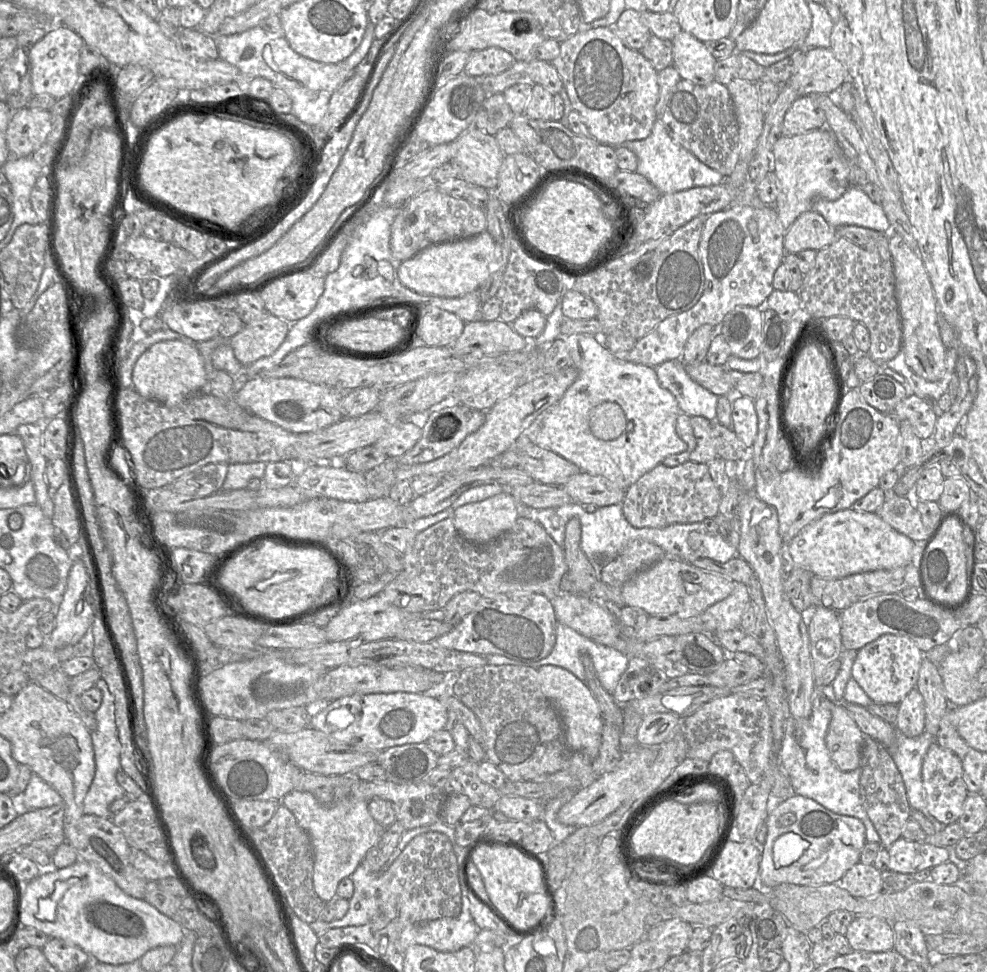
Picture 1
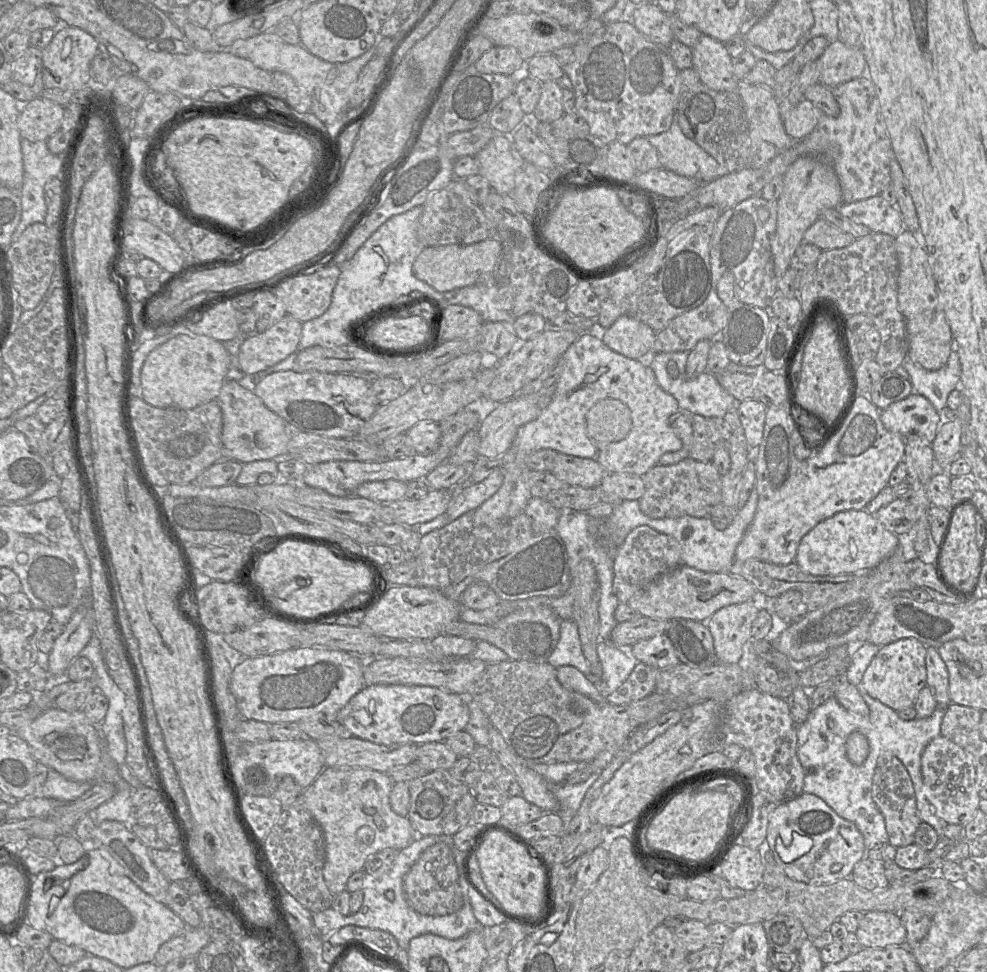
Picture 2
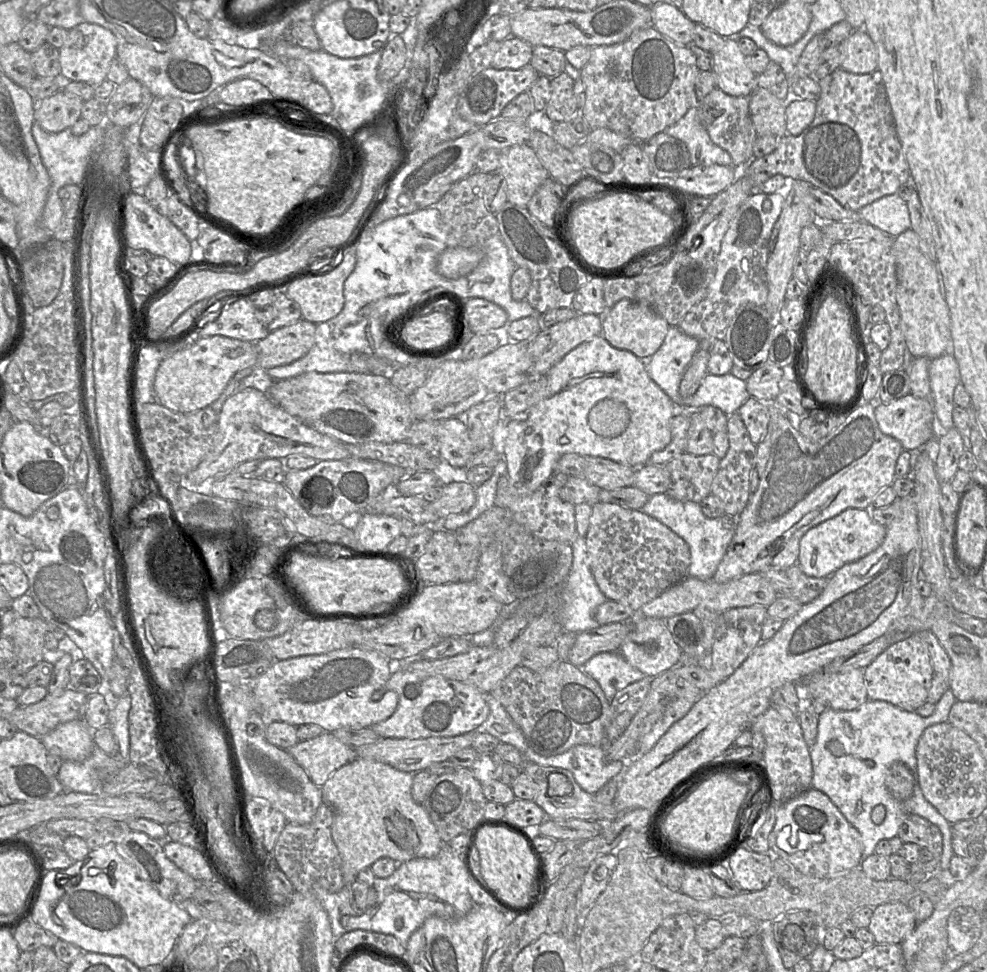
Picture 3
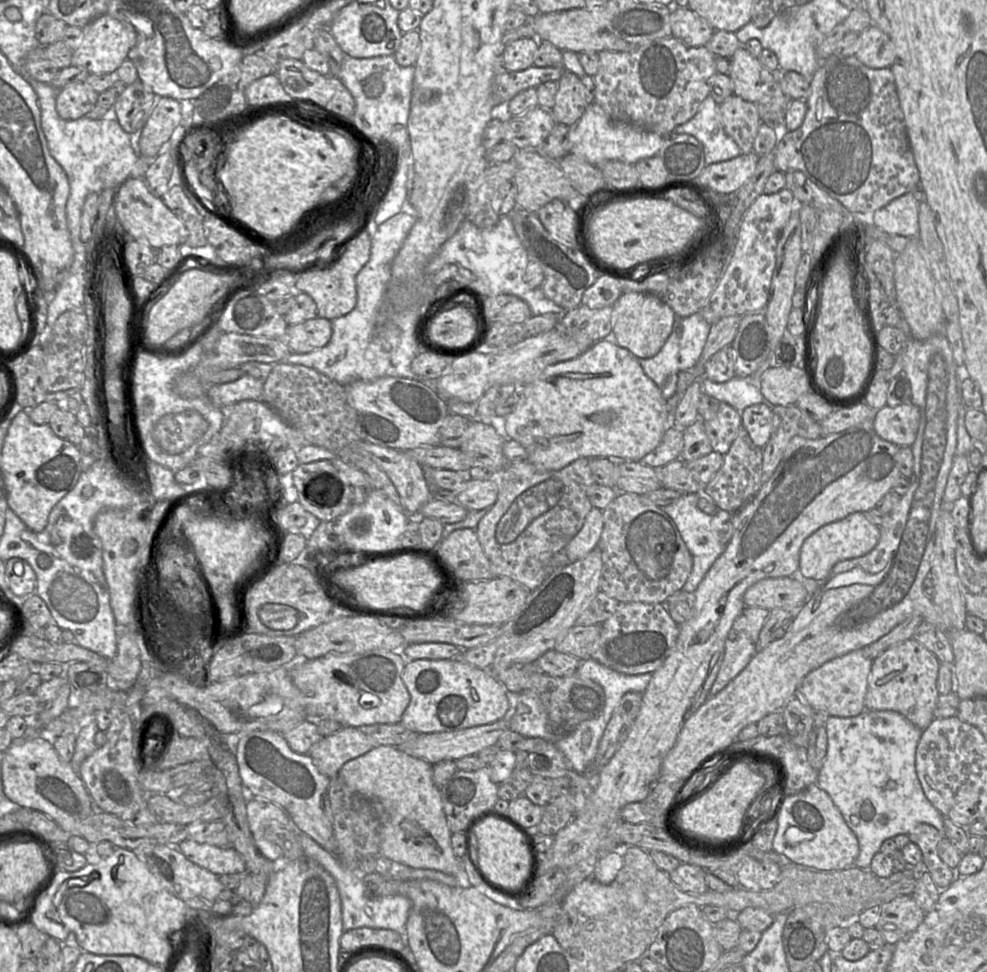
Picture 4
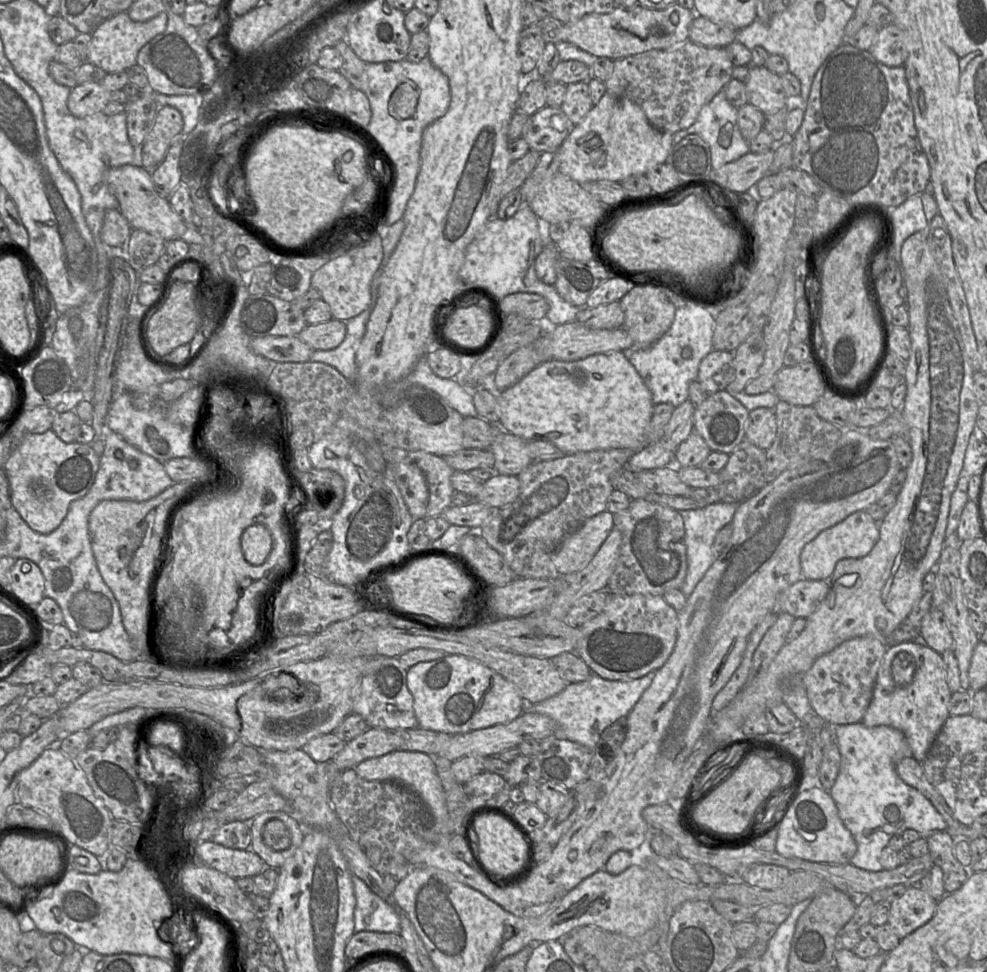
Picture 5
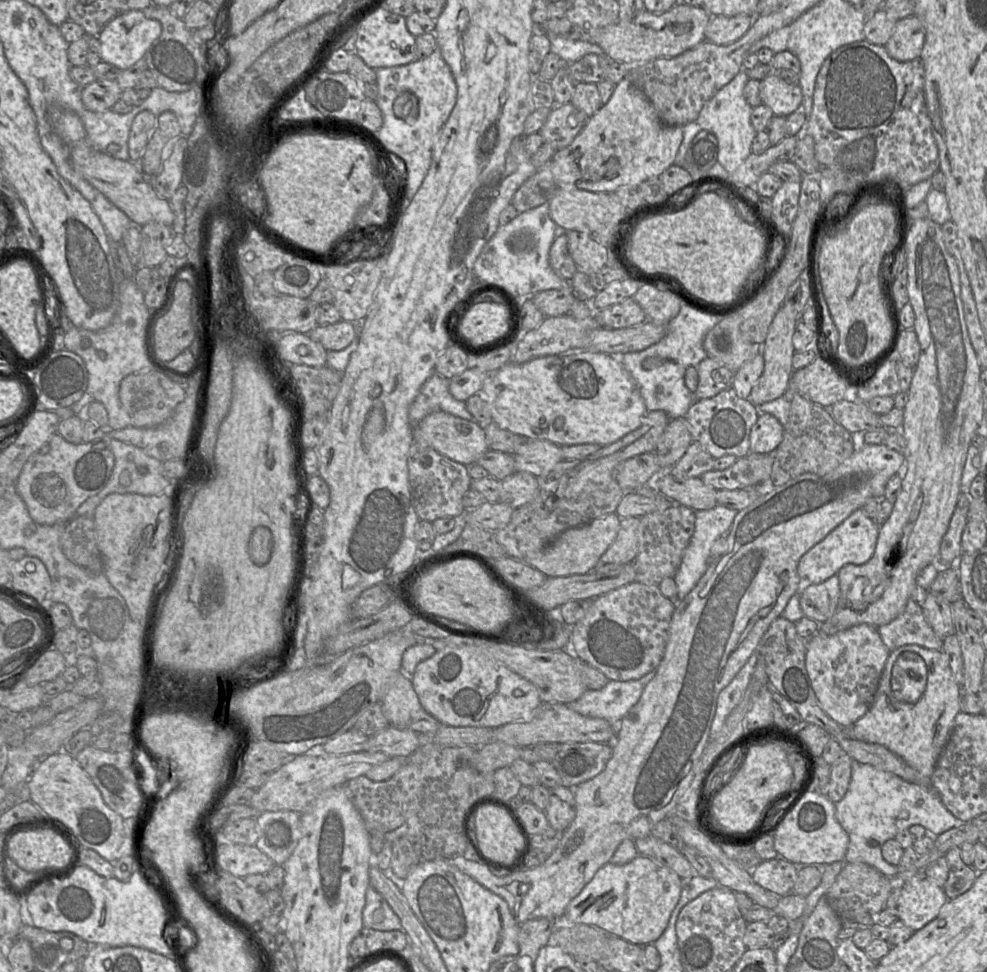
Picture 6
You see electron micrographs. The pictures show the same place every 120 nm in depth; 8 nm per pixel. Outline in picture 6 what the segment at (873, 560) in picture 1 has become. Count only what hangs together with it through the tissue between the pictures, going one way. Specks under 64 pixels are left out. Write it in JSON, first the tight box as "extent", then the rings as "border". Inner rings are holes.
{"extent":[797,509,879,585],"border":[[[862,509],[855,510],[822,541],[808,550],[799,560],[797,573],[803,585],[823,583],[846,564],[861,565],[873,555],[879,535],[875,520],[865,515]]]}

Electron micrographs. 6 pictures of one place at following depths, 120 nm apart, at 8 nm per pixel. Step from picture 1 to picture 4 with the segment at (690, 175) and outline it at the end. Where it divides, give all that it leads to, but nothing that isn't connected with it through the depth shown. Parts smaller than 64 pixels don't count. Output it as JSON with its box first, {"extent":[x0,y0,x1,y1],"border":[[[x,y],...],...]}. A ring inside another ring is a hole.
{"extent":[669,96,742,166],"border":[[[708,96],[689,121],[669,134],[694,136],[704,148],[706,166],[736,158],[742,154],[736,142],[728,136],[722,125],[719,105]]]}

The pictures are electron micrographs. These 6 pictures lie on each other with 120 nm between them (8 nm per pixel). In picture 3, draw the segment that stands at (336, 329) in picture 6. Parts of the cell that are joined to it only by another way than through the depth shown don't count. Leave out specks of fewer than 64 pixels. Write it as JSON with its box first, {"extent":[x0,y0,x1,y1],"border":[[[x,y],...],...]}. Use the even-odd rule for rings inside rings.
{"extent":[255,318,316,369],"border":[[[303,318],[294,324],[270,332],[267,337],[255,342],[258,353],[256,367],[269,369],[276,366],[286,365],[300,359],[313,347],[315,342],[315,332],[316,324]]]}

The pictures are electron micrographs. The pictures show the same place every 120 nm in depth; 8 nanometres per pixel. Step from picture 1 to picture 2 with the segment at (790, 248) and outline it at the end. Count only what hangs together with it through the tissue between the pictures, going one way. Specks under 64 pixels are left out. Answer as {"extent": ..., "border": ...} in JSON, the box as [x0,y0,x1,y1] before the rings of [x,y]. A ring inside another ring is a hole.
{"extent":[803,217,855,251],"border":[[[820,217],[804,233],[803,242],[816,245],[822,251],[844,248],[853,243],[855,238]]]}

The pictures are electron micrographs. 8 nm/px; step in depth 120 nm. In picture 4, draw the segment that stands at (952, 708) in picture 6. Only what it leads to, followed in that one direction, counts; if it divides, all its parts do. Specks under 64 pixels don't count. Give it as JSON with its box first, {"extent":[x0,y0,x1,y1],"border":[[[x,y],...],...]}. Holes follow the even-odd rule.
{"extent":[865,638,941,730],"border":[[[913,638],[897,643],[873,660],[868,677],[865,709],[892,710],[925,730],[934,719],[939,697],[937,677],[941,662],[924,645]]]}

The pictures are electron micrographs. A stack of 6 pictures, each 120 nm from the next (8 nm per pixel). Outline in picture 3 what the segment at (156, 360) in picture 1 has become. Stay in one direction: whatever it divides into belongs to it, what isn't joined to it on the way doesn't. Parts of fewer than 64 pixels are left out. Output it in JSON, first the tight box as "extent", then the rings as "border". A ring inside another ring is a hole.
{"extent":[154,335,257,413],"border":[[[221,335],[198,336],[184,342],[194,342],[180,350],[158,367],[154,380],[157,402],[170,410],[189,413],[210,406],[221,395],[224,388],[237,371],[256,367],[257,349],[255,342],[242,341]]]}

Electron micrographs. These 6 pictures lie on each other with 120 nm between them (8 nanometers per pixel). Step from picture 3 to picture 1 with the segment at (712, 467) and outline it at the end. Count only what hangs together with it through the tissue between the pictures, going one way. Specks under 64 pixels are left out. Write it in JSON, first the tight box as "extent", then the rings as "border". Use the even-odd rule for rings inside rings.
{"extent":[621,460,723,528],"border":[[[691,460],[676,467],[659,464],[633,483],[621,502],[627,521],[636,528],[663,528],[675,523],[696,523],[719,514],[723,495],[709,473],[708,464]]]}

